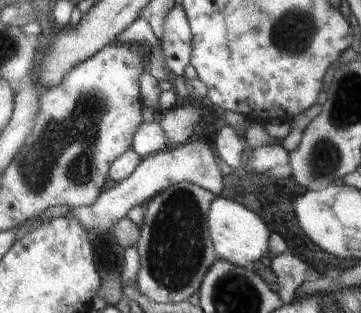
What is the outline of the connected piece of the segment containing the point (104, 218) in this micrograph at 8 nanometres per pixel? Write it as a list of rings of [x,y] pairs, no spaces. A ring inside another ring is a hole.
[[[200,138],[194,142],[182,144],[173,151],[167,149],[158,152],[142,160],[131,176],[120,183],[112,184],[110,189],[102,192],[94,204],[73,209],[65,216],[76,217],[87,231],[99,234],[111,231],[117,221],[127,217],[130,209],[135,206],[146,206],[164,189],[179,183],[191,183],[218,196],[223,189],[223,180],[216,161],[216,156],[210,146],[206,144],[206,140],[200,140]]]

